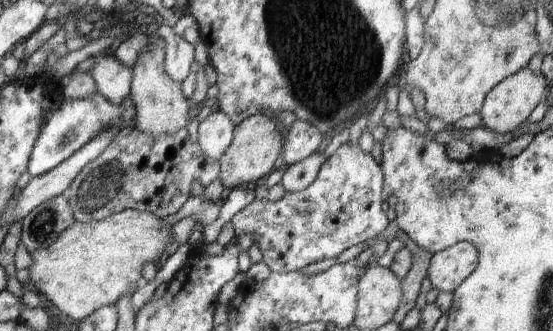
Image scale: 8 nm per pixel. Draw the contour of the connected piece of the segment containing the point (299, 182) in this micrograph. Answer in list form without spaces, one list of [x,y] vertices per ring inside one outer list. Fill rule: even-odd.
[[[313,154],[303,161],[285,167],[282,186],[287,193],[300,192],[309,187],[325,163],[322,154]]]

